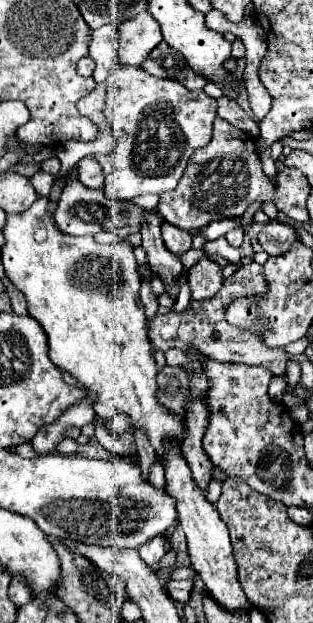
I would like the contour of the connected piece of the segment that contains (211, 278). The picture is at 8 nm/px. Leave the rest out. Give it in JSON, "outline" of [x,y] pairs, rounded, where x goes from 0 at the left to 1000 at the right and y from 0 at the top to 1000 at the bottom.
{"outline":[[[642,414],[623,427],[604,430],[604,459],[610,459],[610,482],[661,482],[687,475],[712,456],[706,430],[668,417]]]}

